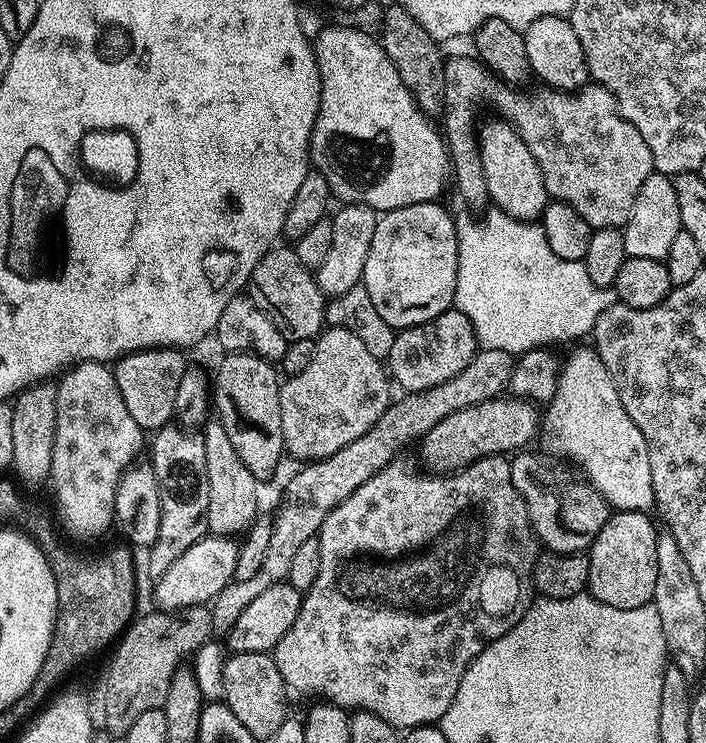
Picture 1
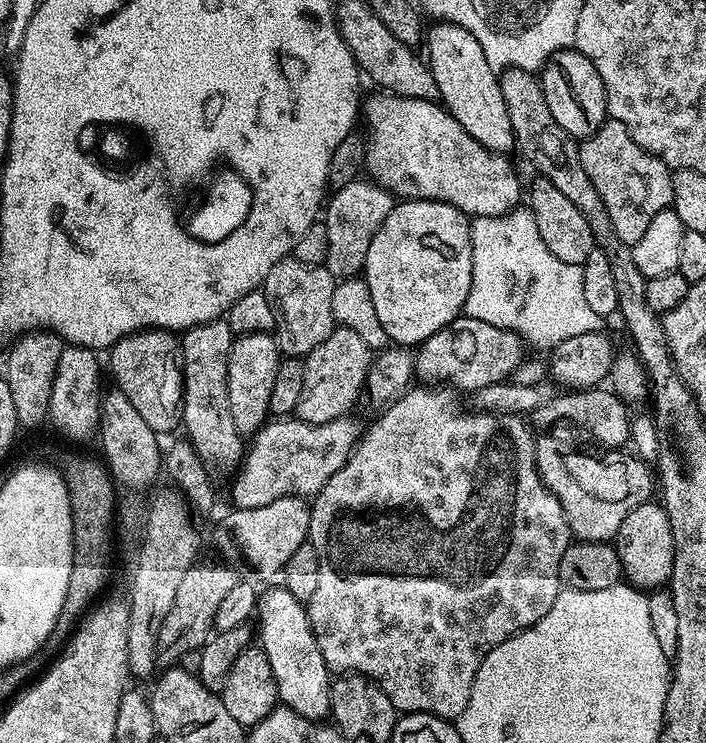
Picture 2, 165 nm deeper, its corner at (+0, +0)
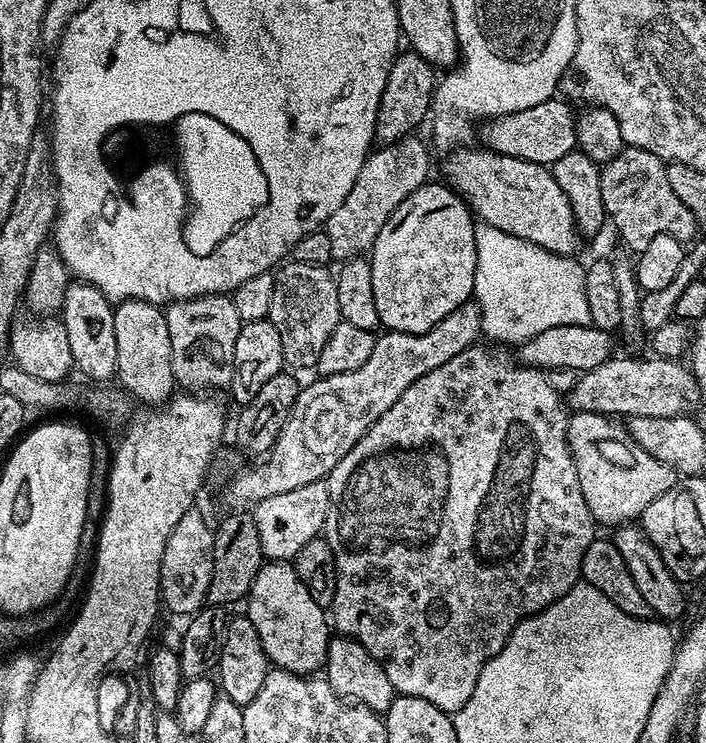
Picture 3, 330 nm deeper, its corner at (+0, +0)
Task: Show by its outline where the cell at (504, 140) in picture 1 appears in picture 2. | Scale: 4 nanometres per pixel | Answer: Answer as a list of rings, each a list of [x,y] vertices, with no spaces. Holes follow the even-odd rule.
[[[436,22],[427,29],[426,63],[434,74],[434,82],[438,82],[438,94],[443,107],[453,116],[486,150],[508,154],[516,148],[514,130],[510,126],[510,114],[506,110],[506,98],[502,98],[502,86],[497,69],[486,62],[486,50],[482,50],[482,42],[457,24]]]

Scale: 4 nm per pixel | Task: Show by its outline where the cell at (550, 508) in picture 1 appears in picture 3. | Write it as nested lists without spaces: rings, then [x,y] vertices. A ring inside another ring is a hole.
[[[572,412],[568,418],[568,445],[578,470],[582,498],[586,498],[597,525],[627,525],[640,517],[654,498],[662,498],[666,490],[677,487],[675,470],[646,454],[619,419],[597,412]]]

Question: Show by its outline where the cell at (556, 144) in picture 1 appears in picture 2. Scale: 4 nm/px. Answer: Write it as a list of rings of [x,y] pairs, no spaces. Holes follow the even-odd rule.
[[[611,118],[605,120],[595,136],[589,136],[580,144],[580,157],[622,242],[631,245],[639,242],[650,222],[672,208],[672,172],[668,165],[642,150],[642,146],[630,138],[630,130],[626,130],[622,122]]]

